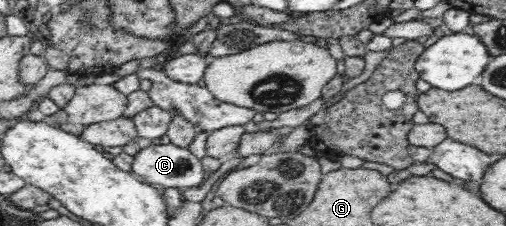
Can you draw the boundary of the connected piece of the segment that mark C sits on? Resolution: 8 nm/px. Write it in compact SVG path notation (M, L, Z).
M174 144L149 145L133 155L130 171L153 186L196 187L204 180L204 167L188 148Z

